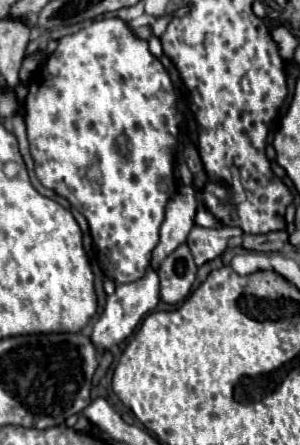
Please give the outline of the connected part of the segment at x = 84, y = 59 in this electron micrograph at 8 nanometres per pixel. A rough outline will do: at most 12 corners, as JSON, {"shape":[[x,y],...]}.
{"shape":[[120,18],[28,82],[36,178],[140,280],[174,186],[170,74]]}

